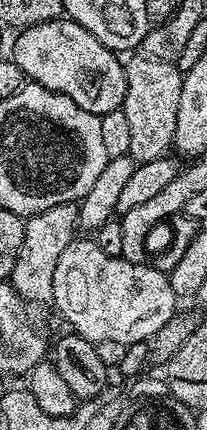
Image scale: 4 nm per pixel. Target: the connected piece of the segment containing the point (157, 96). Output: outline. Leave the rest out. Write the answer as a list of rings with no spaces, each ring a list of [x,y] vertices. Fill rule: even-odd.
[[[137,55],[127,58],[126,95],[122,106],[130,126],[130,151],[128,156],[137,163],[153,161],[172,149],[174,127],[178,124],[178,99],[182,99],[184,74],[170,61]]]

